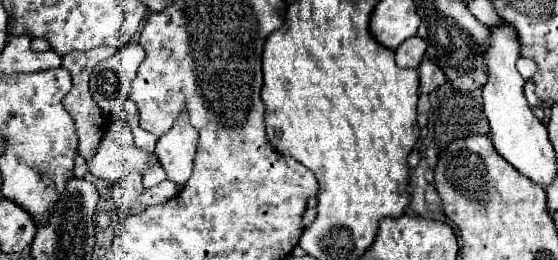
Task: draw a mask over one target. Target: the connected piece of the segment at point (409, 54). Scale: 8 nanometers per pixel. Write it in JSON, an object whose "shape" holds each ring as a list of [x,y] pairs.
{"shape":[[[420,36],[408,38],[404,44],[396,50],[396,64],[400,68],[418,68],[426,52],[426,42]]]}

